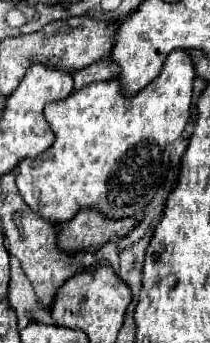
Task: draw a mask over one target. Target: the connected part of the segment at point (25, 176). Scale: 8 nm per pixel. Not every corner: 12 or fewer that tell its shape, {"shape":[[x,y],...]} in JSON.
{"shape":[[184,50],[122,98],[108,80],[46,104],[56,138],[16,166],[54,226],[142,212],[190,118]]}

